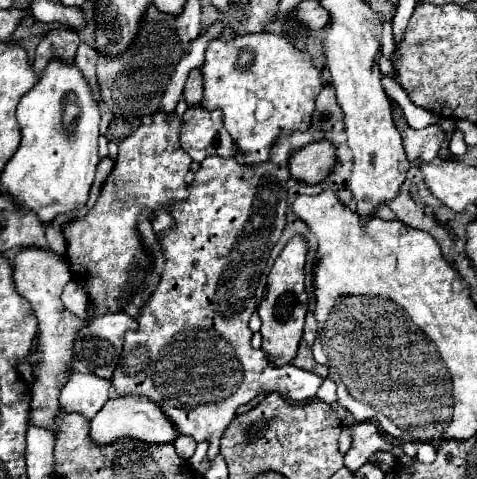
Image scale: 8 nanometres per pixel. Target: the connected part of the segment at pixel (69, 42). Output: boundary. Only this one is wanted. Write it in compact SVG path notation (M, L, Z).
M57 28L47 32L41 42L37 44L35 50L35 60L33 60L33 70L39 74L43 72L45 64L53 58L65 58L65 60L73 60L75 52L79 46L79 36L73 30L67 28Z

